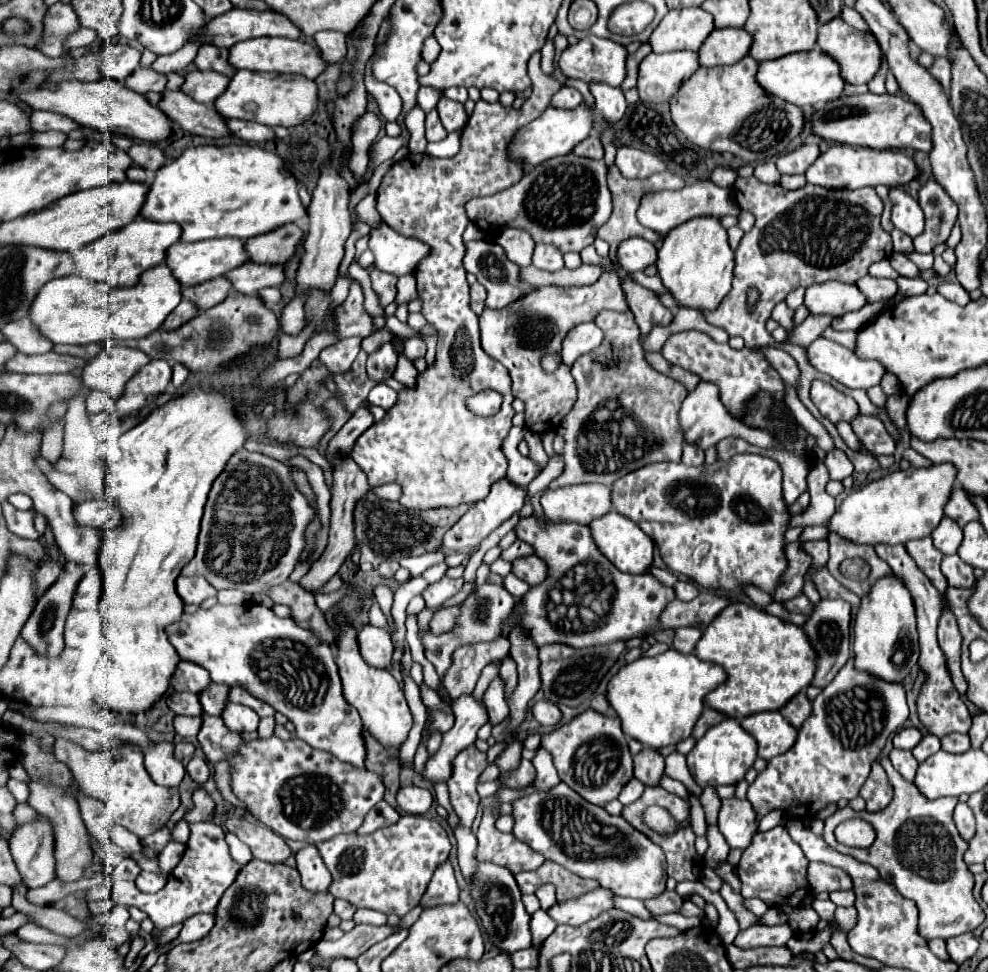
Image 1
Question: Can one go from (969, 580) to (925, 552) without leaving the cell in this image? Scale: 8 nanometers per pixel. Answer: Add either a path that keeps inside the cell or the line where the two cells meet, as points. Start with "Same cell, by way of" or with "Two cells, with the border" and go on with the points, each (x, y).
Two cells, with the border (944, 556), (941, 561), (941, 571), (943, 572), (943, 575), (945, 575), (946, 580), (948, 581), (948, 586)

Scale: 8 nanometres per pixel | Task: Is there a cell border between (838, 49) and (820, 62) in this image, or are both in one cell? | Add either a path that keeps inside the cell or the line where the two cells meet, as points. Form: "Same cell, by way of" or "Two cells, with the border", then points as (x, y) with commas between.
Two cells, with the border (817, 46), (839, 63), (841, 75), (844, 77), (846, 84)

